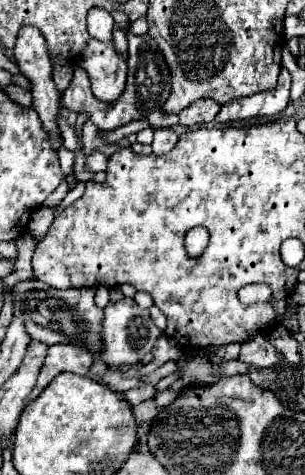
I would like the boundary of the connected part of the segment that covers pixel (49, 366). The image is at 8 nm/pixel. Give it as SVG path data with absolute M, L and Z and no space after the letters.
M56 343L48 347L46 361L40 369L36 387L32 389L30 399L36 399L38 393L62 371L70 371L76 375L88 375L90 365L94 361L94 355L86 345L74 345L74 343Z

